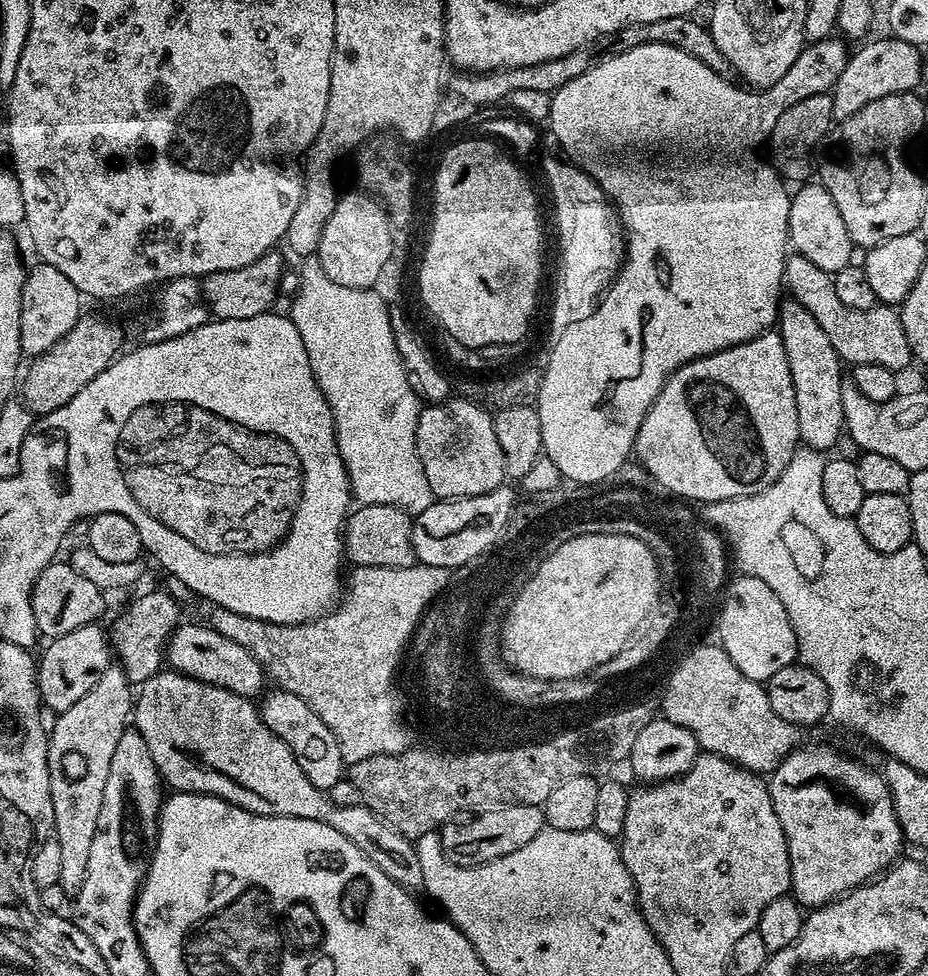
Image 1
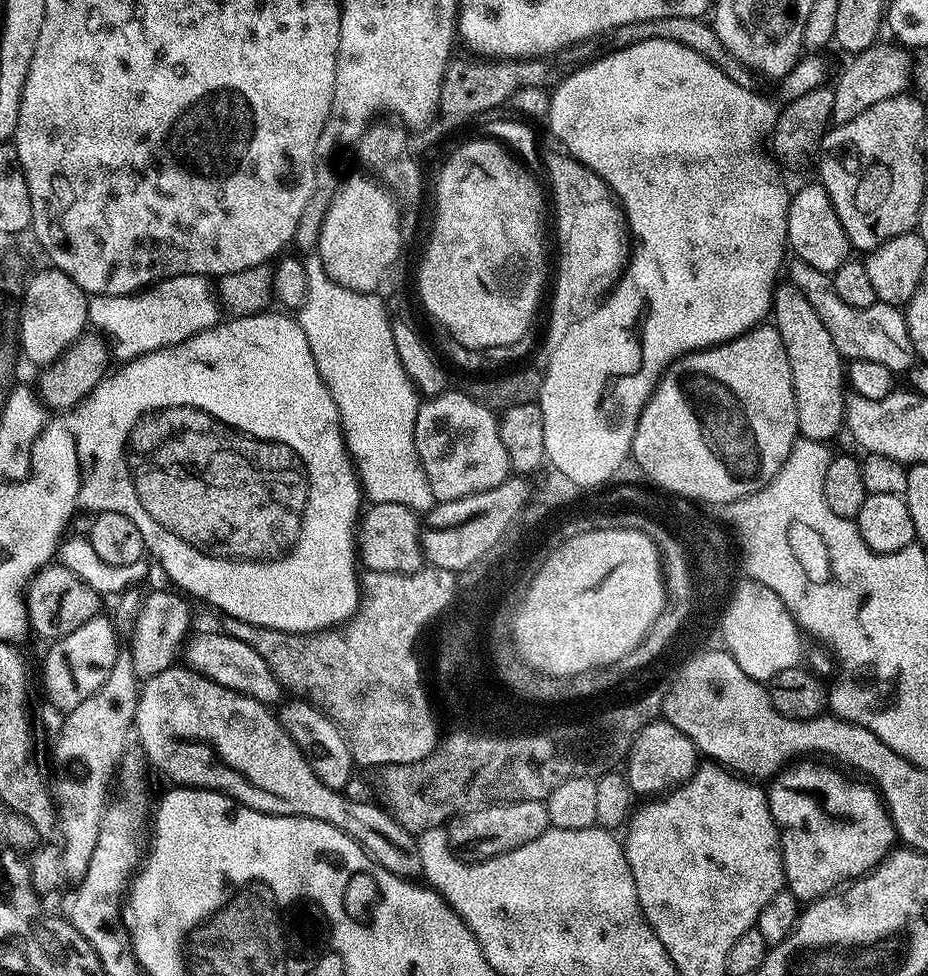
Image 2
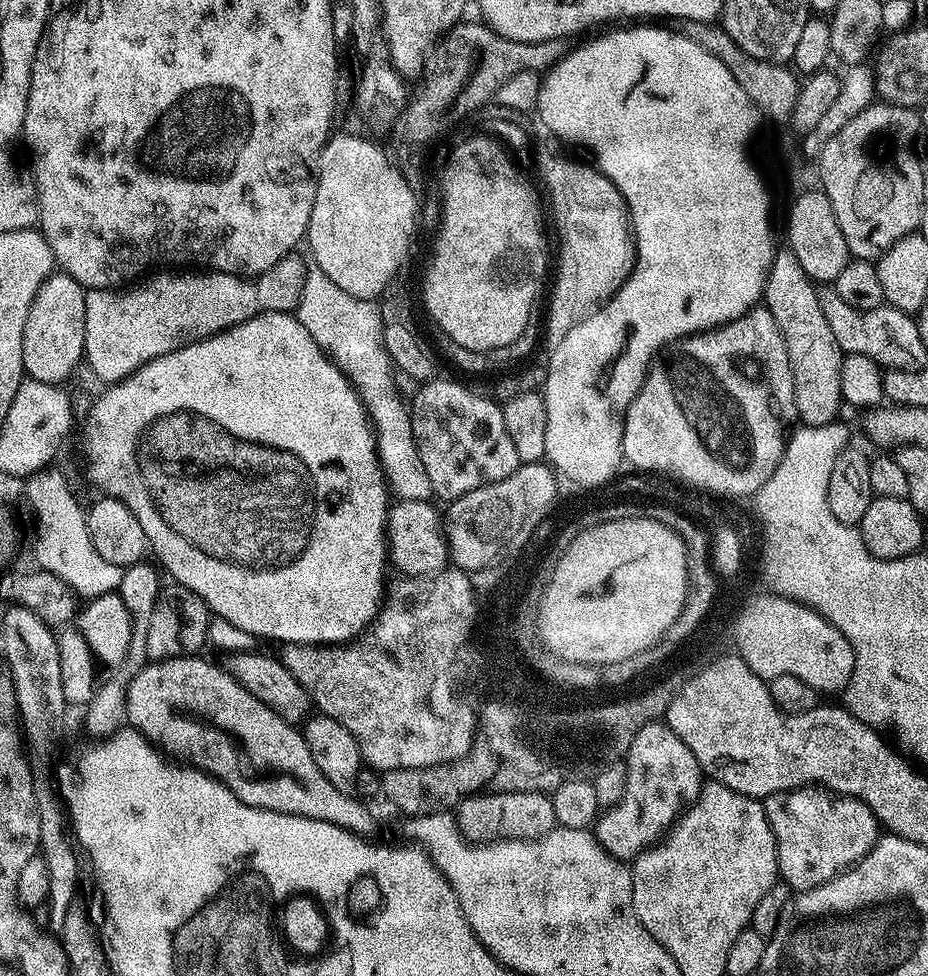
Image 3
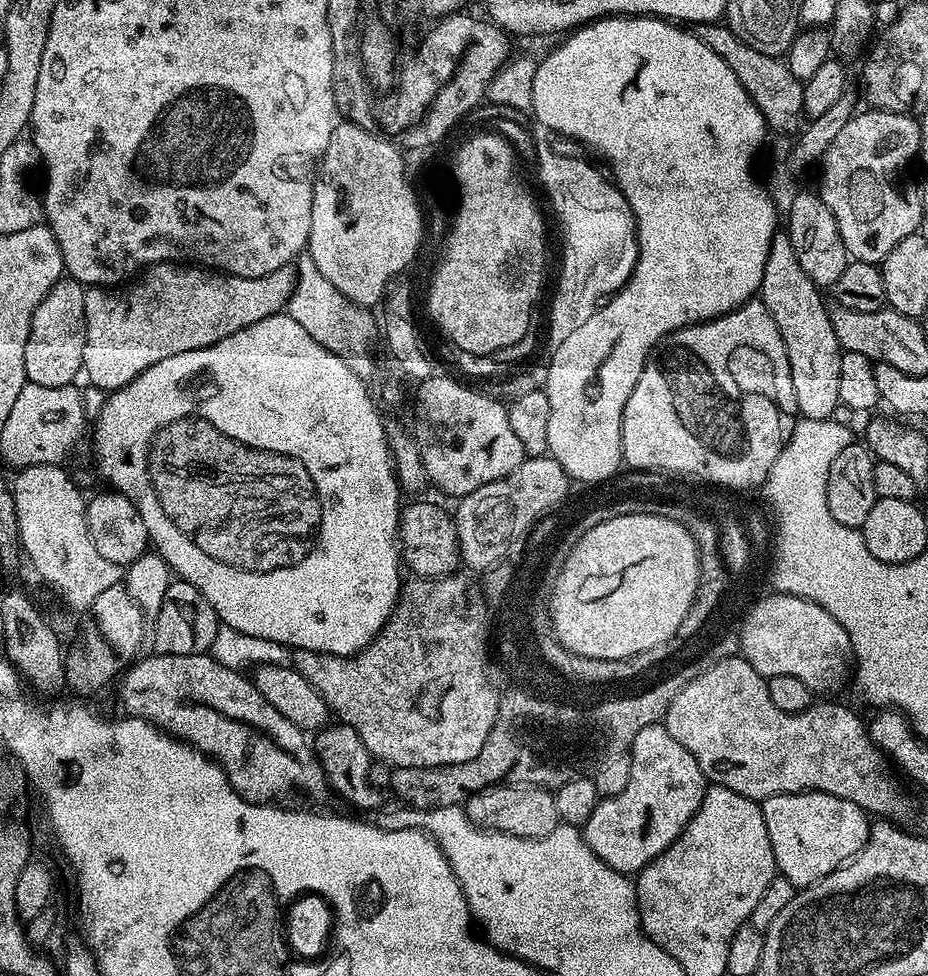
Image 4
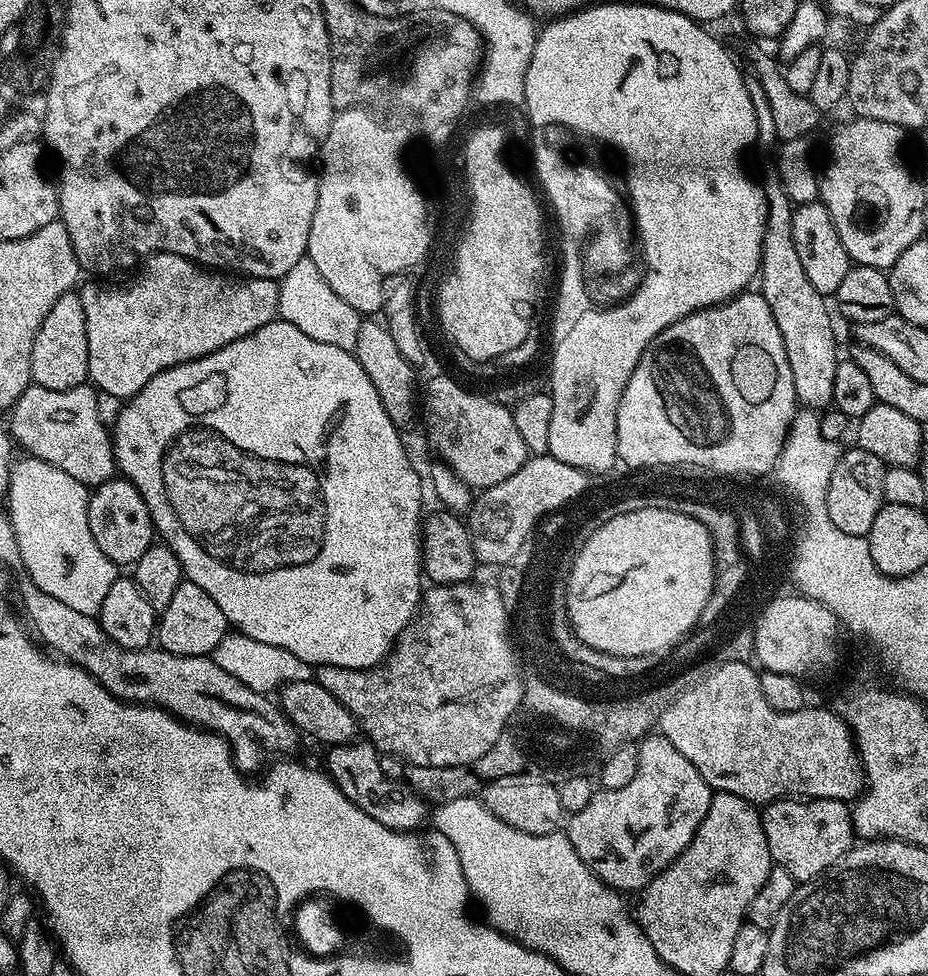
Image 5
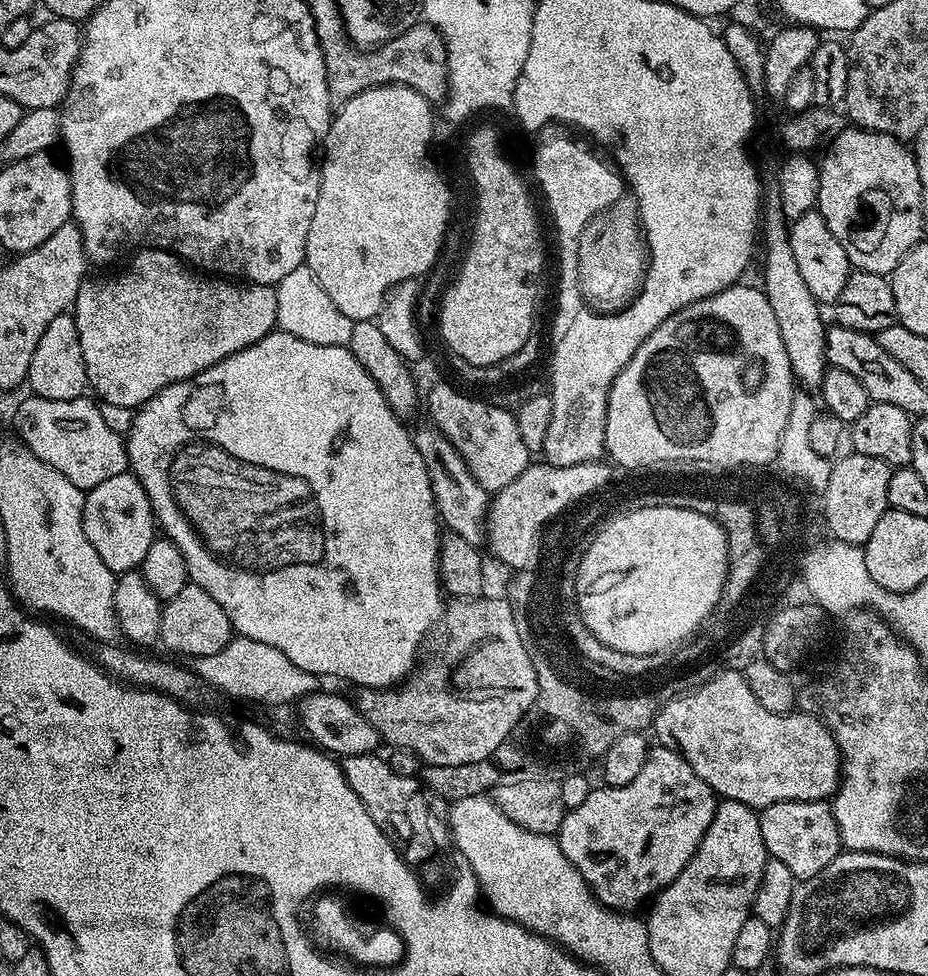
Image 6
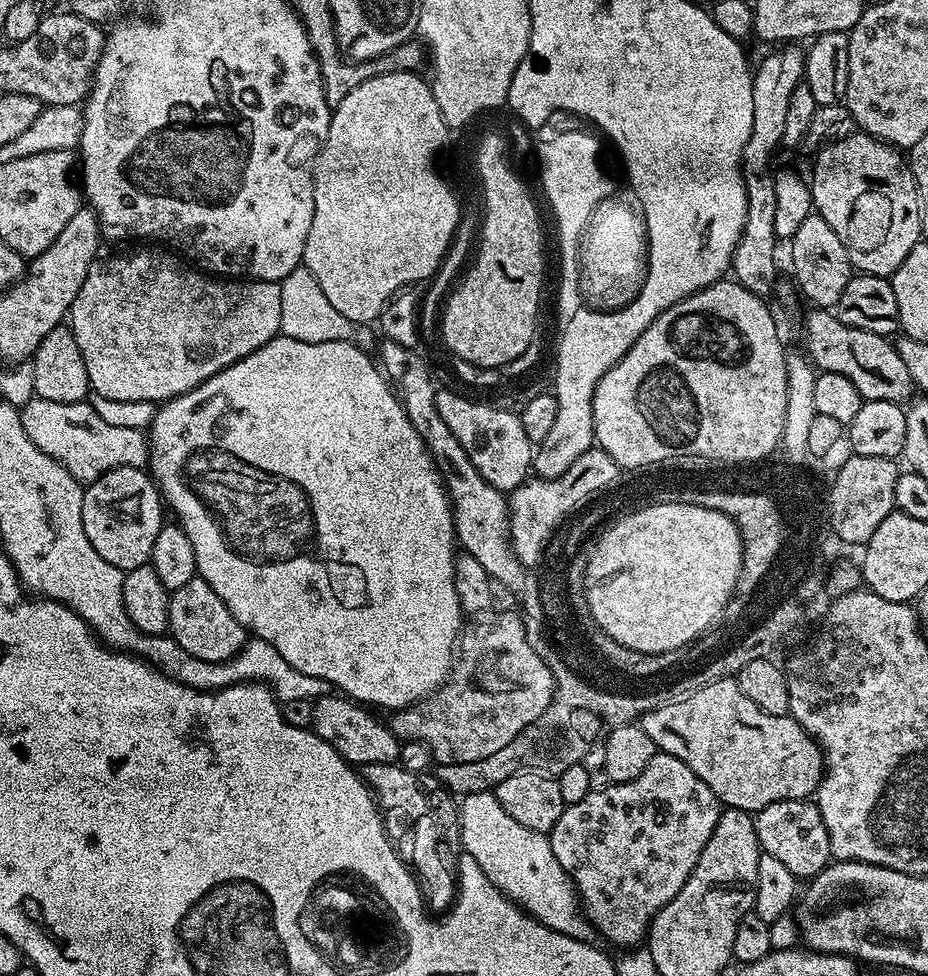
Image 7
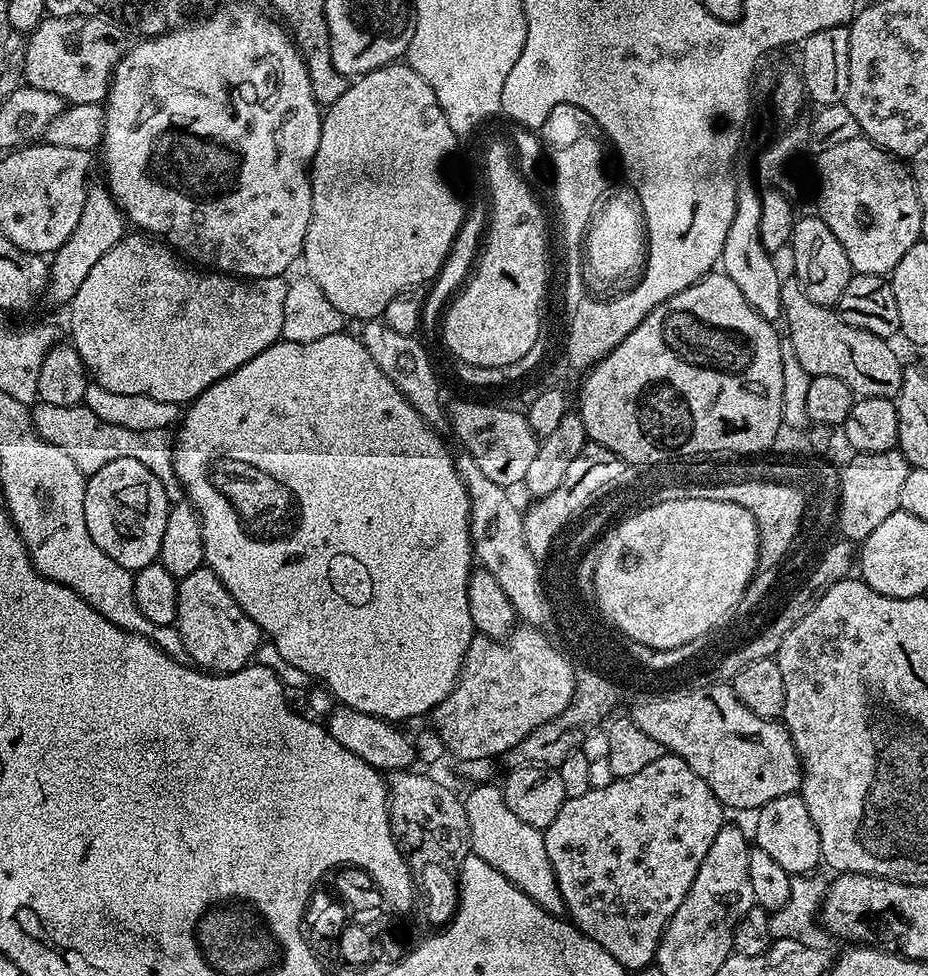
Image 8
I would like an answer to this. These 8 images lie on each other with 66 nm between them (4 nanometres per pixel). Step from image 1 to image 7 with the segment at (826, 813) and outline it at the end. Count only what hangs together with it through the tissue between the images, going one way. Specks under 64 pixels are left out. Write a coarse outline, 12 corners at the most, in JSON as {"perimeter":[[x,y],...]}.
{"perimeter":[[811,799],[779,800],[755,813],[763,855],[798,878],[833,859]]}

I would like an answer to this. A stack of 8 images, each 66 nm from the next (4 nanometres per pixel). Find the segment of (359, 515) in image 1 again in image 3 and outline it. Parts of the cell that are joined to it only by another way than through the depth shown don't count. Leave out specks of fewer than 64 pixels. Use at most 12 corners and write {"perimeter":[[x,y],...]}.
{"perimeter":[[435,503],[388,510],[386,556],[401,577],[449,567]]}

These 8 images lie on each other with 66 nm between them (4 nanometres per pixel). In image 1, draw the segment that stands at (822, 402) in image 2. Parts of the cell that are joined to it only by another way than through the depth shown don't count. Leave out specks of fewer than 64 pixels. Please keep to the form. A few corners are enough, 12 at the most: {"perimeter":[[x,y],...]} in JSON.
{"perimeter":[[780,301],[800,444],[845,431],[842,361],[798,301]]}

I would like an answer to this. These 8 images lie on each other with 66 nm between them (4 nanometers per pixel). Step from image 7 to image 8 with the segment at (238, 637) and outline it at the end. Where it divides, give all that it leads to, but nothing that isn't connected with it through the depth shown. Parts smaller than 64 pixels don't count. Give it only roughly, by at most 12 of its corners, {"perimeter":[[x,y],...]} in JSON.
{"perimeter":[[203,566],[180,578],[174,626],[213,674],[255,661],[261,630]]}

